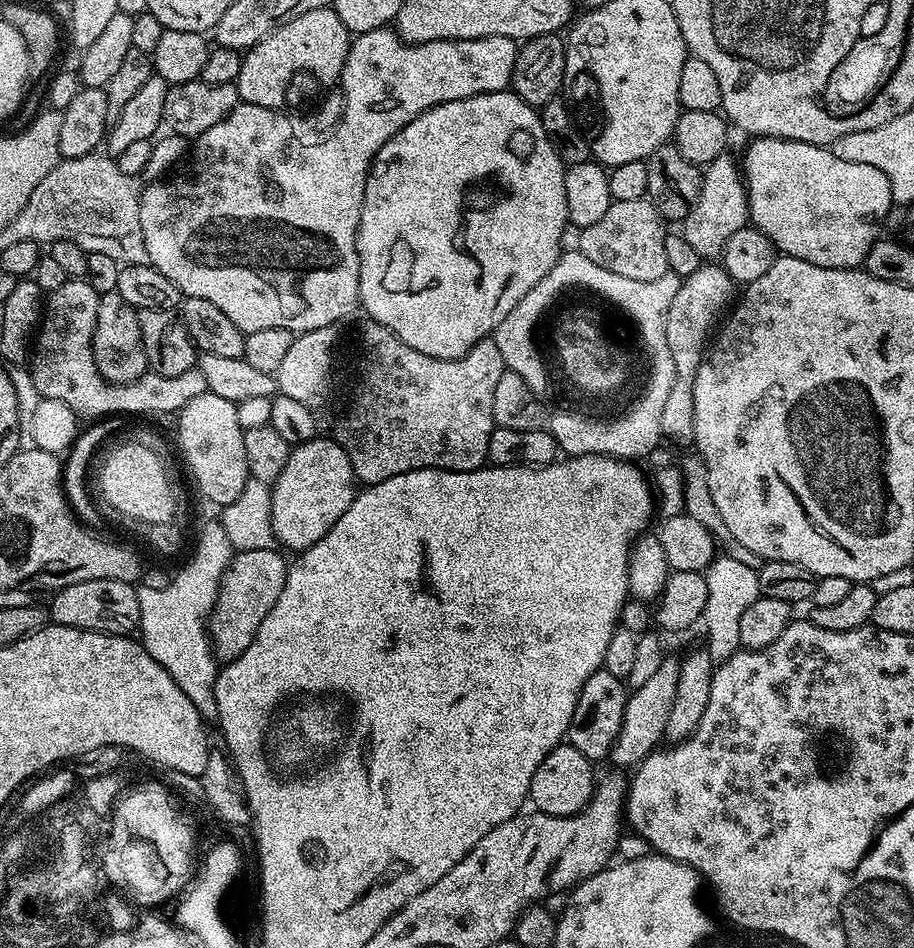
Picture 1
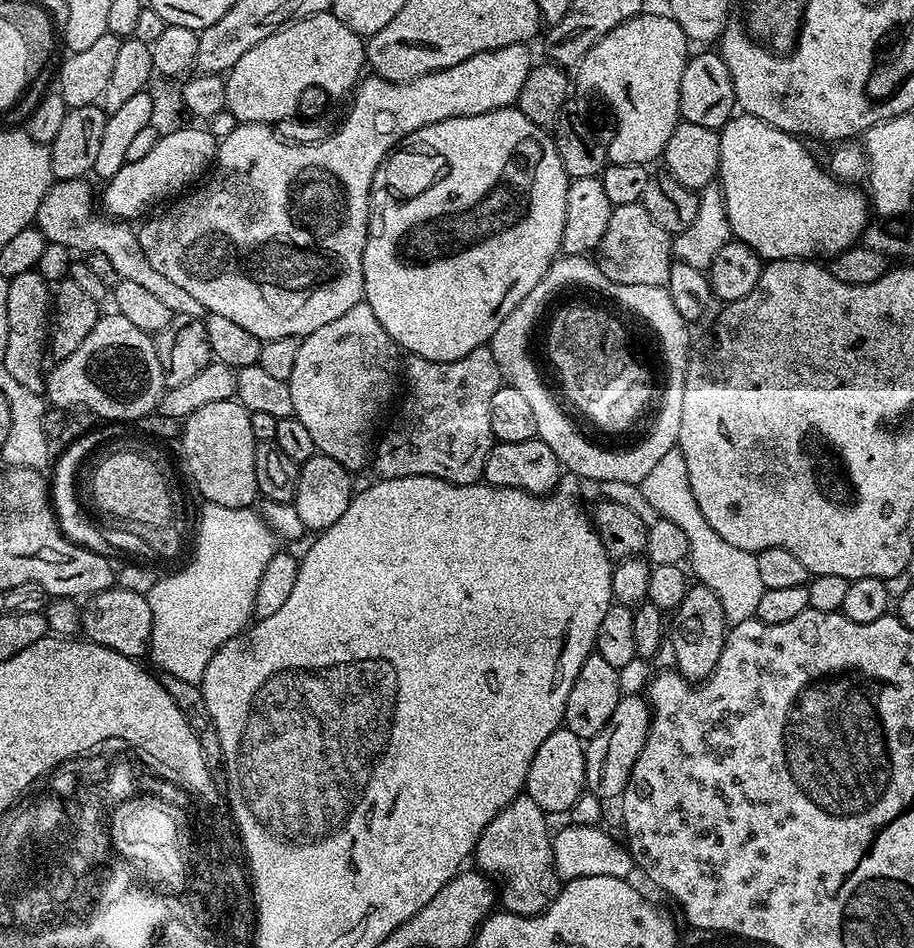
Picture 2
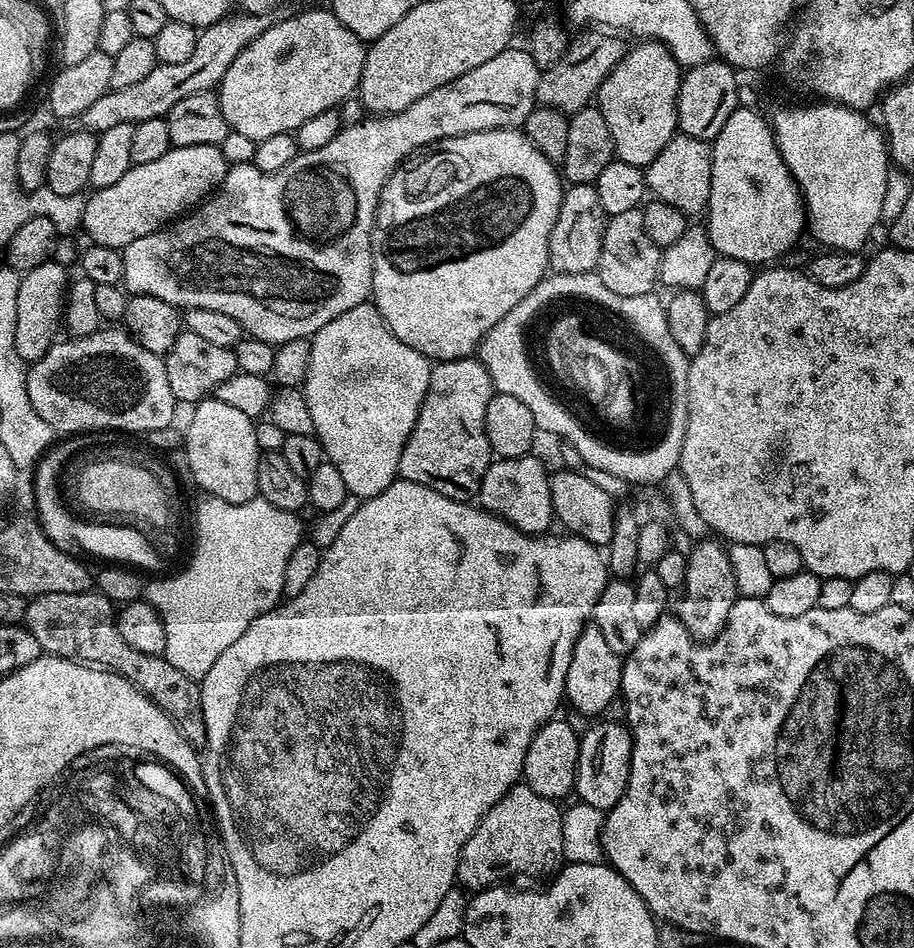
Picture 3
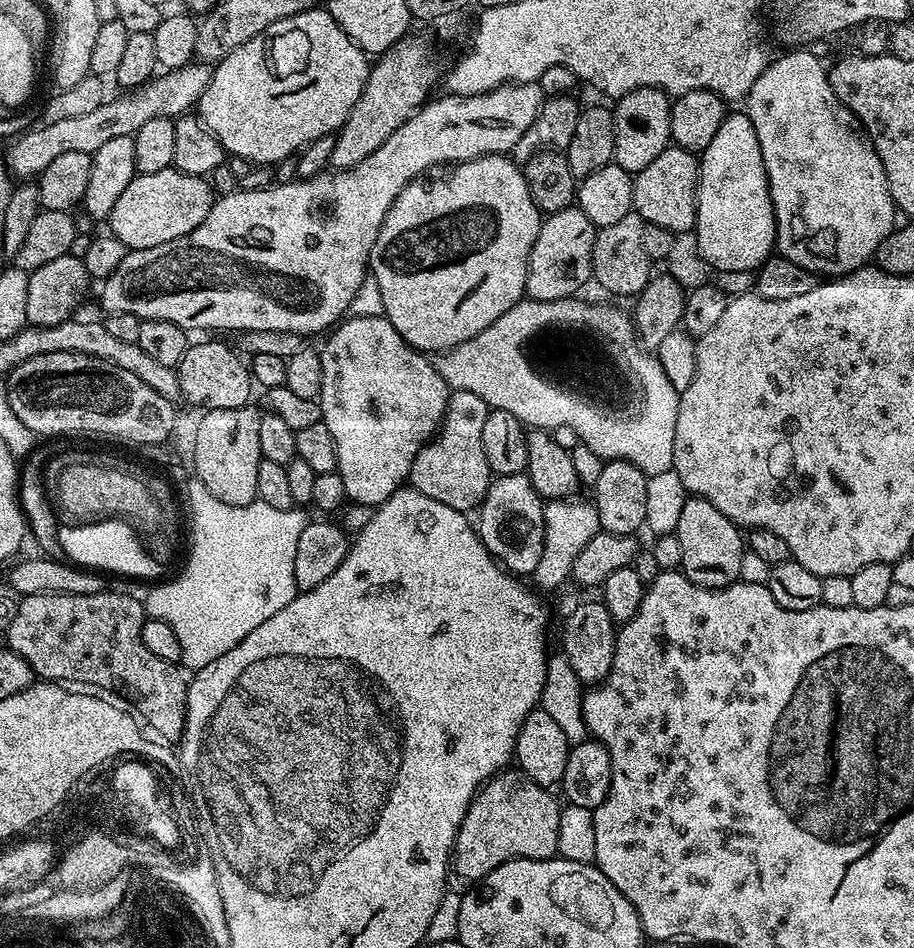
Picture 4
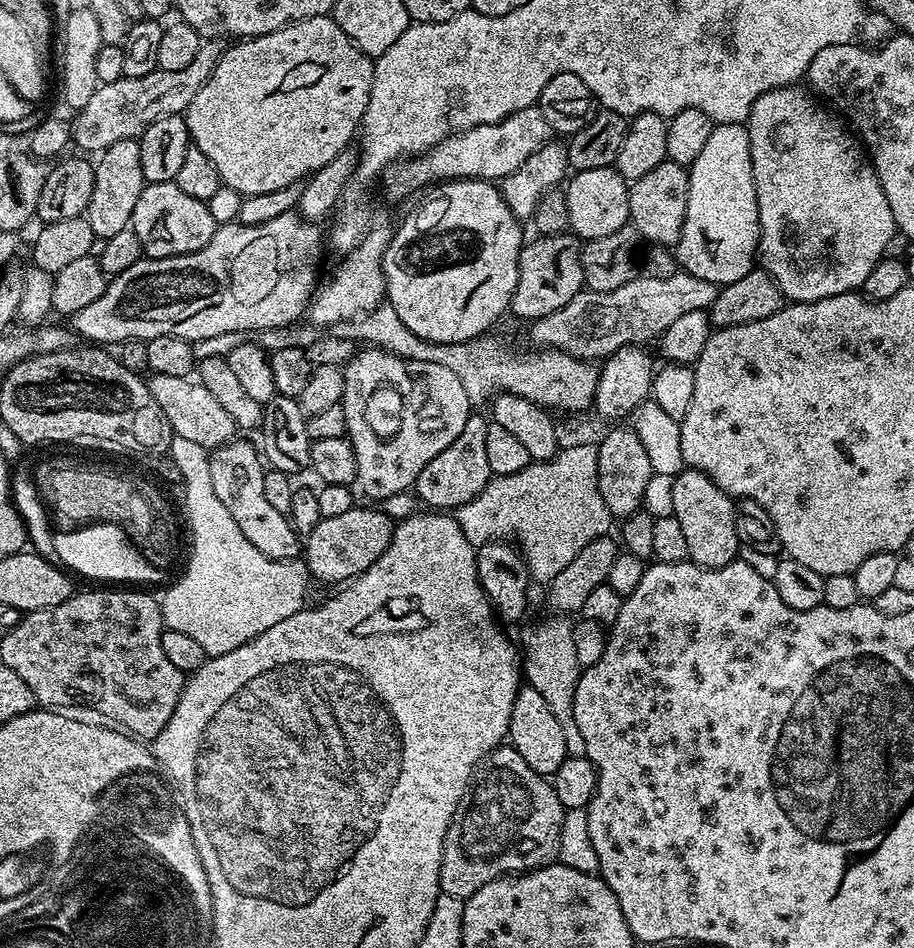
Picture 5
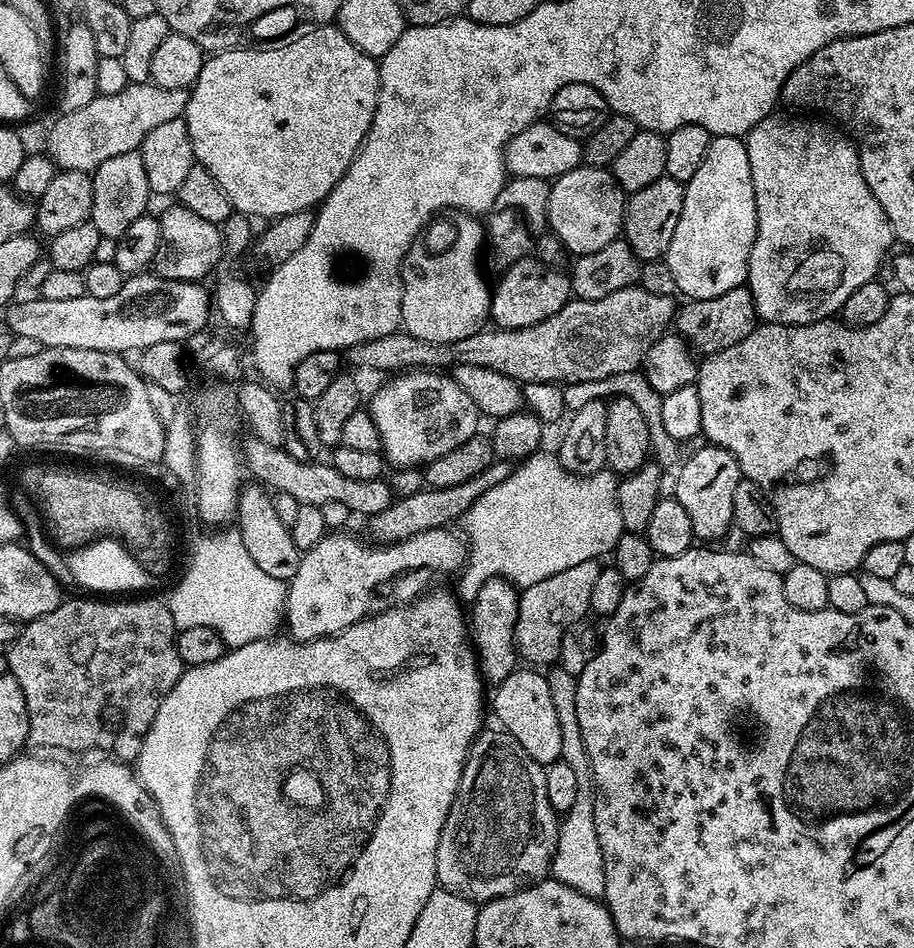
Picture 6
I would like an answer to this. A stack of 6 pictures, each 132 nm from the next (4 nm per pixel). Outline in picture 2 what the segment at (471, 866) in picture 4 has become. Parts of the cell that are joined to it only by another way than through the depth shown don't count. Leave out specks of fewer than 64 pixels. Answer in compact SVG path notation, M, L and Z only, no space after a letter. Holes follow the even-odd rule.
M521 794L511 800L476 839L475 867L493 877L504 876L504 881L498 884L498 900L505 912L538 916L547 910L554 898L558 898L562 881L552 865L553 833L548 832L548 820L534 798Z

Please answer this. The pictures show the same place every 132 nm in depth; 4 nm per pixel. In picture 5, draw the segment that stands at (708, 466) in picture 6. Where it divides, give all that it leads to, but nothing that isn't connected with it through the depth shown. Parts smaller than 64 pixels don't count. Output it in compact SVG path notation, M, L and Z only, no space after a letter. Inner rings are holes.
M685 467L683 472L671 477L671 515L678 518L682 534L686 537L688 560L700 568L721 568L740 555L742 547L738 530L734 530L736 505L733 497L722 491L713 480L696 468Z

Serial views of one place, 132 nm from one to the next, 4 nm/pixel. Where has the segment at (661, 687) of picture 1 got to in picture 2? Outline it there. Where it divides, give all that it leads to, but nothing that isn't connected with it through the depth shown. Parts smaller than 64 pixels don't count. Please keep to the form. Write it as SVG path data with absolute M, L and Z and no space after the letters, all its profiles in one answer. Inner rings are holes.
M621 695L618 706L614 706L614 714L610 714L610 722L602 726L597 736L587 741L584 750L586 758L584 782L589 793L593 792L600 800L615 801L623 797L624 787L634 770L634 762L638 762L638 754L642 754L642 746L646 746L651 725L652 709L647 699L643 695Z

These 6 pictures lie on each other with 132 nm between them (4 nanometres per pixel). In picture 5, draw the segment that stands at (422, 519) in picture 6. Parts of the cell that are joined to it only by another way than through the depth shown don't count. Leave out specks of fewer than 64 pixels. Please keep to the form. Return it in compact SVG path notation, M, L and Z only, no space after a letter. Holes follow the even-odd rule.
M354 506L334 518L322 518L318 526L314 526L302 544L302 561L313 581L325 580L328 584L336 584L332 586L343 585L365 572L384 553L386 546L390 546L394 520L379 512L376 509L379 507L368 507L372 508Z

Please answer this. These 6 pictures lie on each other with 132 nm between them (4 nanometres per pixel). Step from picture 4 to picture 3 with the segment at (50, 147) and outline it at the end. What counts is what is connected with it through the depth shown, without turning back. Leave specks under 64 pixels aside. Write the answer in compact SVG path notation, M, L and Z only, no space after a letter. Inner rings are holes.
M244 14L239 17L241 20L225 18L209 24L207 28L199 29L194 50L190 53L190 58L183 62L170 62L169 64L157 63L154 70L150 70L150 75L142 82L136 83L122 90L110 90L98 98L85 110L78 118L78 124L85 132L95 132L97 134L110 130L110 126L119 124L137 124L146 118L167 117L168 111L174 106L174 102L182 102L182 98L187 98L189 94L199 92L211 92L221 82L230 70L230 62L258 38L274 22L271 15L254 16Z

